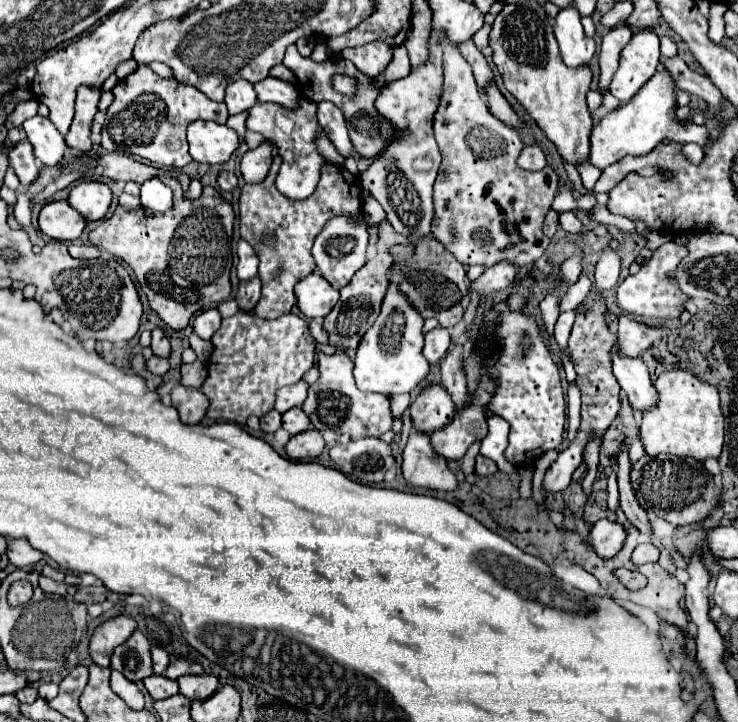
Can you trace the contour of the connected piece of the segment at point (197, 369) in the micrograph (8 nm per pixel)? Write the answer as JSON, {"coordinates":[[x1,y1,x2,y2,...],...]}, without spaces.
{"coordinates":[[196,360,192,364,182,364,182,384,190,388,200,388,200,384,206,380,206,366]]}

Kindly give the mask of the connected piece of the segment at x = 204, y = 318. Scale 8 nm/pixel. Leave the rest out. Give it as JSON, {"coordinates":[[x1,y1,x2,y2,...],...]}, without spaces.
{"coordinates":[[216,308,204,310,202,314,196,316,194,320,194,334,198,334,202,340,210,340,212,334,220,328,220,314]]}

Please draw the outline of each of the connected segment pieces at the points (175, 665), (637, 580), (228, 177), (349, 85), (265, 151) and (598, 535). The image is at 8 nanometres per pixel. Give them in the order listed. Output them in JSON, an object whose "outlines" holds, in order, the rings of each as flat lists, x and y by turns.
{"outlines":[[[176,658,166,668,164,676,168,676,170,680,178,680,184,674,202,674,202,672,204,672,204,668,198,662,192,662,192,660,186,660,186,658]],[[616,570,616,578,630,590,640,590,646,584,646,578,636,570]],[[228,170,218,172,218,186,222,190,234,190,236,184,238,184,238,180,236,180,236,176,232,172,228,172]],[[334,76,332,78,334,90,342,92,342,94,354,94,356,92,356,80,348,78,348,76]],[[264,142,258,148,248,150,244,154,240,170,242,170,242,176,248,184,256,184,256,182,262,182,266,178,270,164,272,164,272,150,274,150,274,144]],[[600,520,590,530,590,544,600,558,616,556,622,548,624,538,626,538,626,532,620,522]]]}

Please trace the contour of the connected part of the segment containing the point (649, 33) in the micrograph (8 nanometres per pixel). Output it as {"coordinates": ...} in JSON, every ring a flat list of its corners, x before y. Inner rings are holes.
{"coordinates":[[640,30,620,54,620,68,616,70,610,92,620,102,628,102,652,74,658,70,660,42,654,30],[632,50,632,52,630,52],[654,62,654,66,650,64]]}

